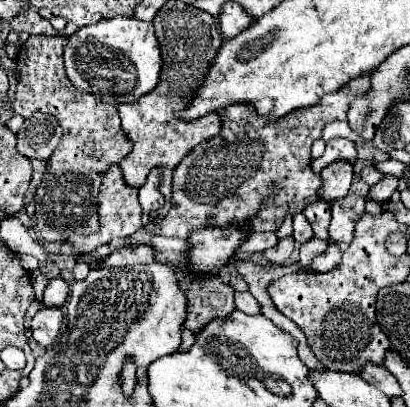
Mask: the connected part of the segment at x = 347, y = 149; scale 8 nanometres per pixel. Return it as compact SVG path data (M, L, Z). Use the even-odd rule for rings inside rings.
M333 138L327 142L325 154L321 158L317 158L315 162L311 162L311 168L315 174L321 174L321 170L329 164L333 164L335 160L347 160L347 162L355 162L357 158L357 150L355 144L347 138Z

